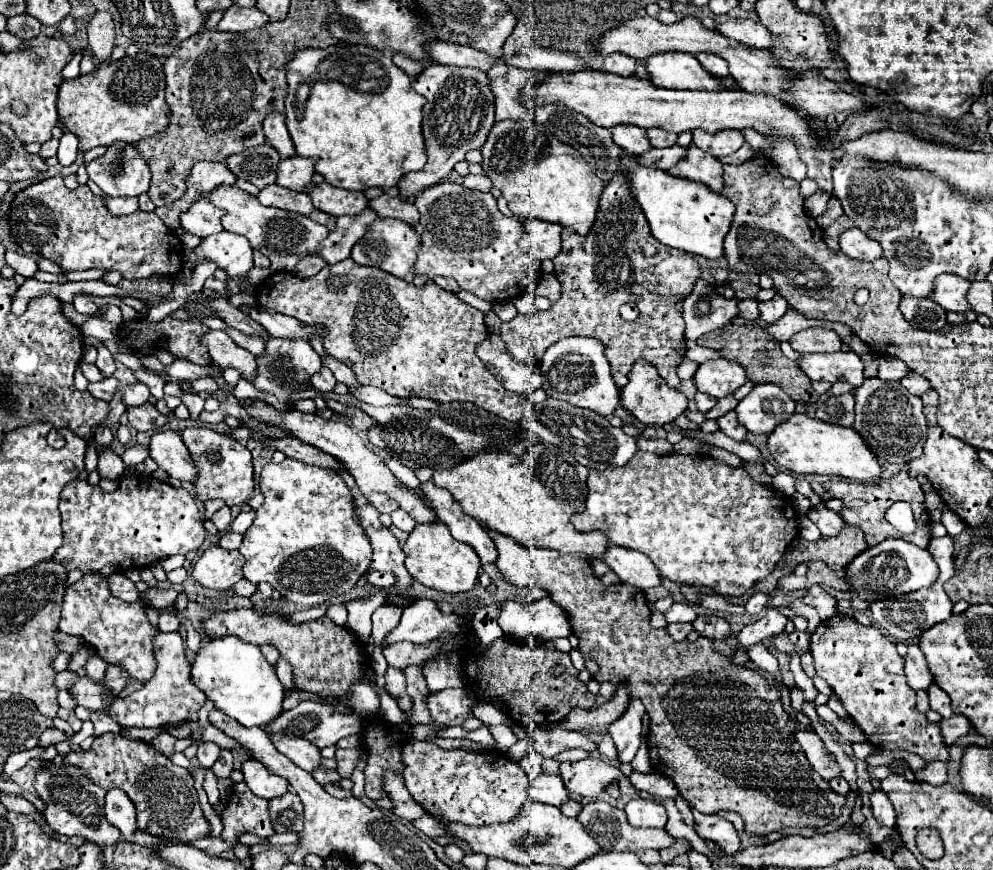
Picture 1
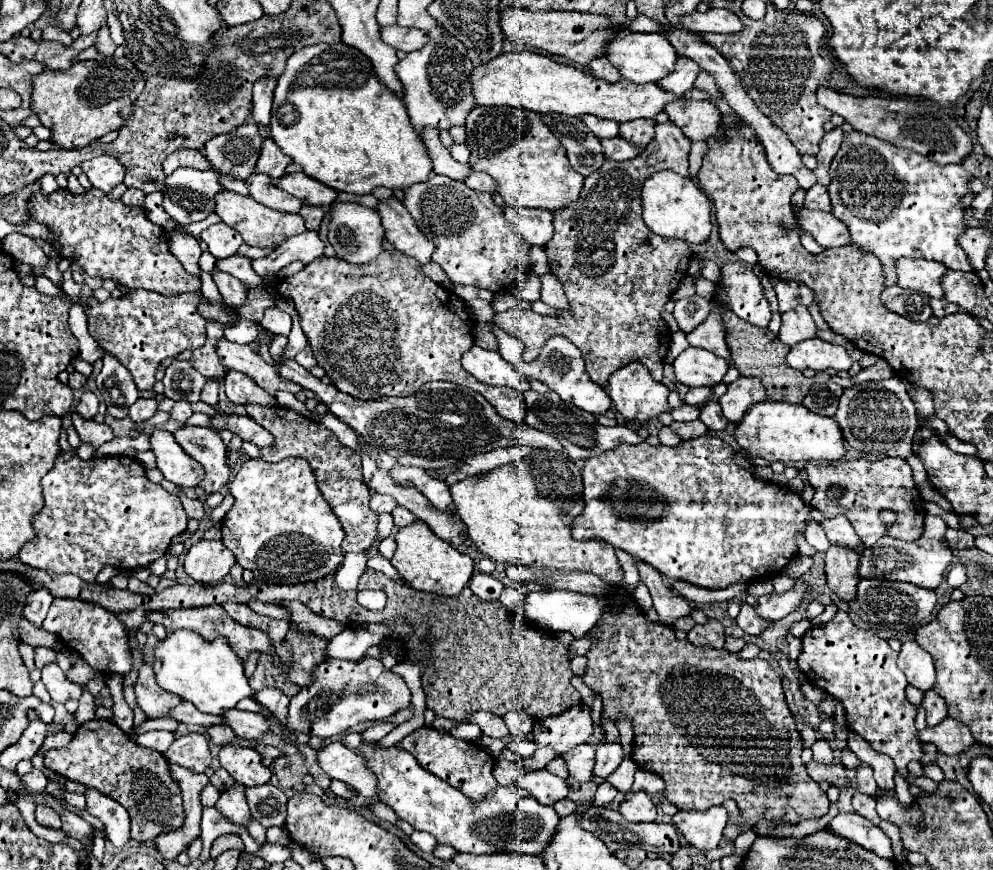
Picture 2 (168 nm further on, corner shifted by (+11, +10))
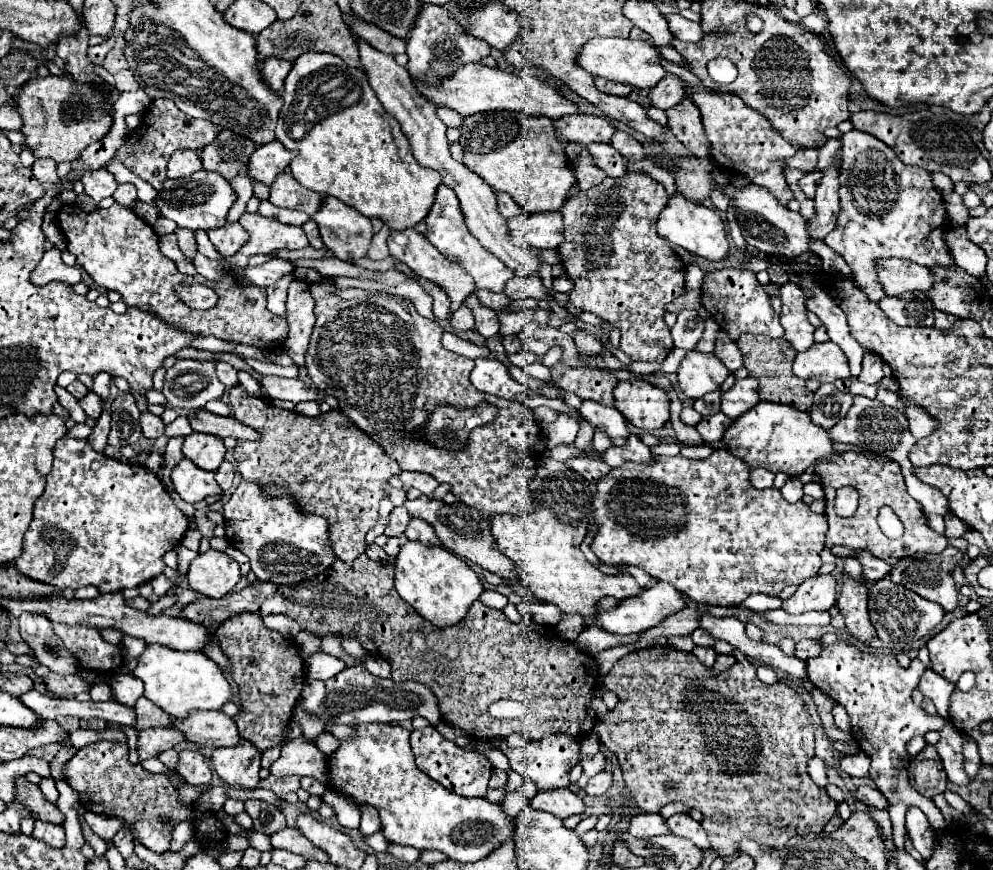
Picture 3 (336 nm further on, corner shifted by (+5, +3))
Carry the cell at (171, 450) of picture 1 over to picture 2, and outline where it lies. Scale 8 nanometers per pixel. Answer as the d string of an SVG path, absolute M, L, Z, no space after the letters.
M154 430L150 448L156 454L156 466L166 480L178 486L196 486L200 478L204 478L204 468L176 444L168 430Z

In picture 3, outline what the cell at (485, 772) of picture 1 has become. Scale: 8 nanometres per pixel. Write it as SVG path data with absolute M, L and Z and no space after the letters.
M424 727L416 729L410 733L410 747L414 753L414 763L424 771L428 777L438 781L442 787L448 791L462 795L462 797L482 797L488 791L488 779L492 773L492 763L480 755L480 753L470 753L458 747L456 743L444 739L436 727Z

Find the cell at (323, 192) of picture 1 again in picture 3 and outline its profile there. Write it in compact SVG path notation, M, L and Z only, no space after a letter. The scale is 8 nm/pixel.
M288 171L280 173L274 183L270 185L270 197L268 201L276 207L284 209L298 209L308 215L314 215L314 211L320 209L322 197L306 187L302 187Z

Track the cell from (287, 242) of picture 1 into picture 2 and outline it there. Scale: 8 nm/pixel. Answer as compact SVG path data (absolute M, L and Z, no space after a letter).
M222 190L216 194L216 214L220 216L220 220L224 224L234 228L244 238L246 244L258 246L258 248L276 248L284 240L306 232L306 224L304 224L304 218L300 214L272 210L272 208L256 202L252 196L242 196L242 194L232 192L232 190Z

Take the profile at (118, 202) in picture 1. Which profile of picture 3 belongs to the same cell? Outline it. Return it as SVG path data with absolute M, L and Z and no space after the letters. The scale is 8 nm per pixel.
M124 183L114 193L114 201L120 205L132 205L136 201L136 187L132 183Z

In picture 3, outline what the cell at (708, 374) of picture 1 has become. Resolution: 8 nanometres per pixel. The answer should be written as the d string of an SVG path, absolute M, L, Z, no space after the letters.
M690 351L682 359L676 375L678 387L684 391L684 395L690 399L698 399L710 391L720 389L730 371L714 353Z

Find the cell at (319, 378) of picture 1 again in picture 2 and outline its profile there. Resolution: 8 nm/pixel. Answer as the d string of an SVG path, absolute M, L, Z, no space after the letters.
M306 348L306 350L298 352L294 360L296 360L300 366L304 366L306 370L310 370L310 368L314 368L314 366L316 366L316 358L314 358L314 352L312 352L310 348Z

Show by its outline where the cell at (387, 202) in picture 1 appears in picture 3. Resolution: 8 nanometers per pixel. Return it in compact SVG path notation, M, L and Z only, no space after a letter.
M404 229L404 231L396 231L392 235L388 235L388 251L394 259L406 263L414 273L418 273L420 277L436 283L438 287L442 287L446 291L446 295L450 297L452 305L450 305L450 315L462 305L462 301L474 293L474 281L470 279L470 275L466 275L466 271L462 271L462 267L450 263L444 255L440 255L440 251L428 243L428 239L420 233L416 233L414 229Z

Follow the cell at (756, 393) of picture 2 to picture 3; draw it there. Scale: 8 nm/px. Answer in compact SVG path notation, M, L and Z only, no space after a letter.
M754 377L736 379L736 383L728 391L722 391L722 397L720 397L722 413L730 419L740 417L748 409L752 409L758 401L760 401L758 399L758 381Z

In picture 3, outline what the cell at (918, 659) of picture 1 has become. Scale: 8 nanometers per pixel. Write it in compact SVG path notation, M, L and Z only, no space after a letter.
M928 669L922 675L918 689L922 691L924 697L928 697L936 705L938 715L944 717L944 719L948 719L948 699L950 699L950 695L954 691L954 685L950 685L944 677L940 677L932 669Z

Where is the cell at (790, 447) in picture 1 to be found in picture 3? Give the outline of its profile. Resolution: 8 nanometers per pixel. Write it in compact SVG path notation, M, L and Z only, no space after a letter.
M760 401L756 407L732 421L722 437L726 449L742 459L750 469L766 467L772 473L784 471L790 477L798 477L808 471L816 461L824 461L832 455L832 441L822 427L816 427L808 413L798 411L790 405L780 405L772 401Z

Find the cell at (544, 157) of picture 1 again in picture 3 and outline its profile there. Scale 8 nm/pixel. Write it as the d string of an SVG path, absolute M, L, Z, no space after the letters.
M486 111L474 113L462 119L460 125L460 145L464 147L464 165L480 175L496 193L508 193L516 203L530 215L538 211L558 211L566 201L566 195L572 185L576 185L574 173L570 171L568 159L554 135L554 123L546 117L536 117L530 113L510 113L510 111Z

